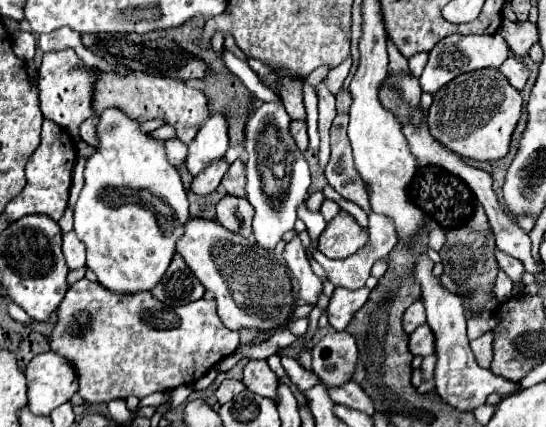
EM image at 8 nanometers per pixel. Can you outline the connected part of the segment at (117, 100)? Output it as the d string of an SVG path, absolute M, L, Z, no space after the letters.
M102 71L98 73L100 77L94 91L94 117L102 113L106 107L120 107L128 117L134 117L134 119L162 117L168 125L176 129L178 139L188 145L210 115L206 95L184 81L168 79L168 77L154 77L154 75L144 75L144 73L130 73L126 77L120 77L116 73L102 73Z

